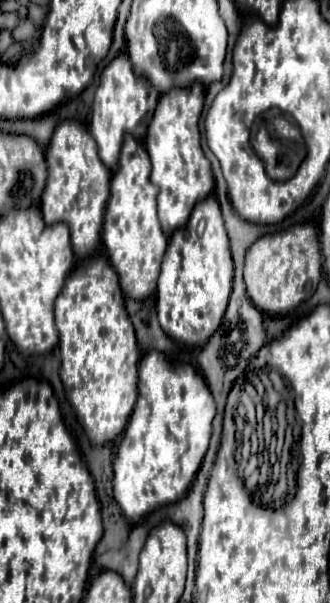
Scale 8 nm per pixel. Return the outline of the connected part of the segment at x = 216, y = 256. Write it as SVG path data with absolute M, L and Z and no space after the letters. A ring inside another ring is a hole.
M213 195L199 201L185 227L175 229L163 259L157 287L157 315L163 331L175 341L203 345L219 327L233 281L233 259L229 237L221 217L219 203ZM203 223L203 231L199 231Z

